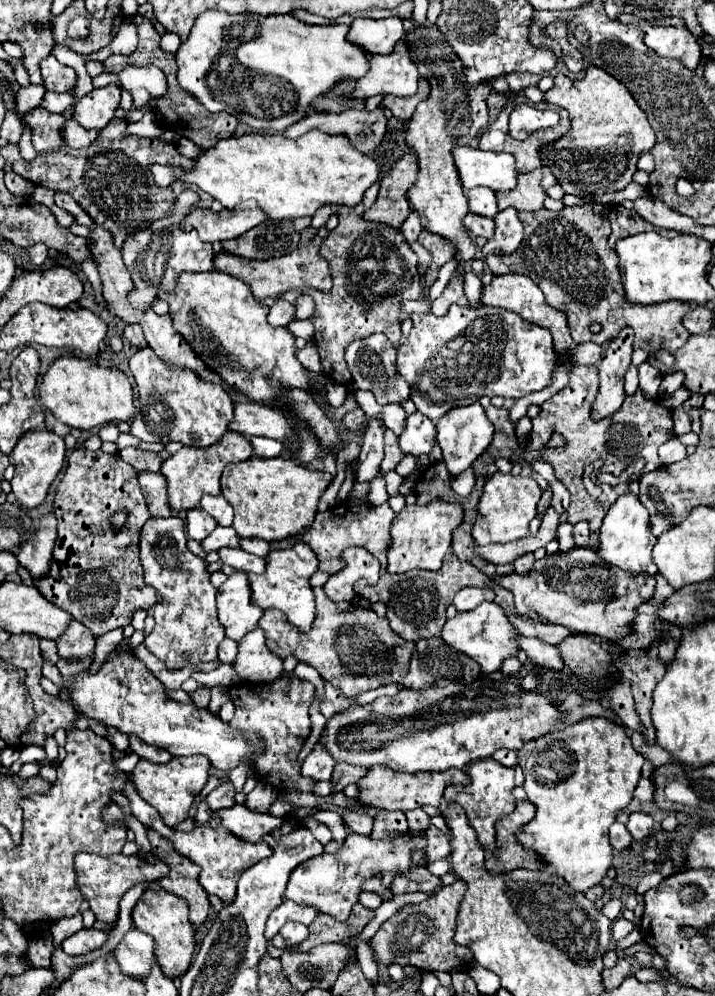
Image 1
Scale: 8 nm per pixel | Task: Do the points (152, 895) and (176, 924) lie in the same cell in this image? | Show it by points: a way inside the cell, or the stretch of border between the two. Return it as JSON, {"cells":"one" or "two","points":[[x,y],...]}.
{"cells":"one","points":[[161,912]]}

